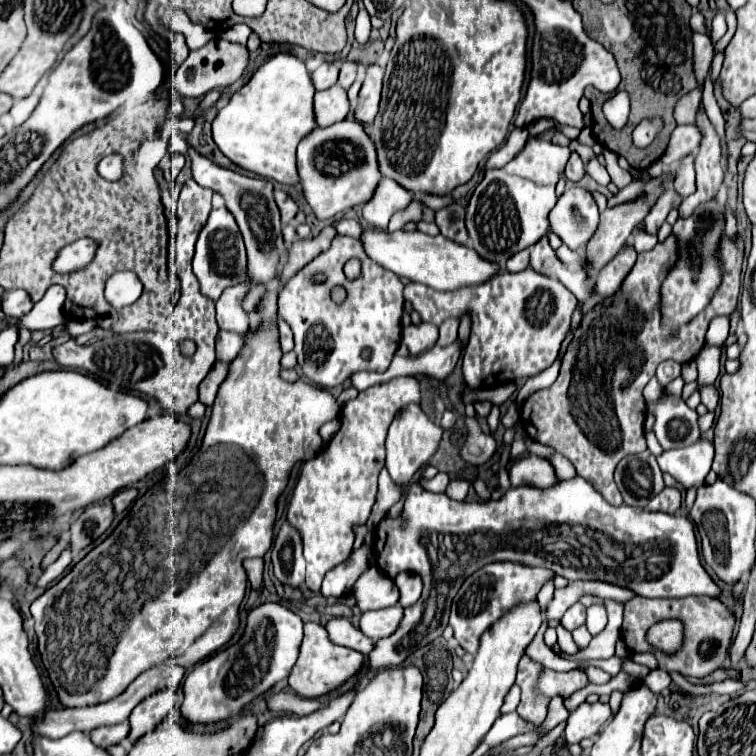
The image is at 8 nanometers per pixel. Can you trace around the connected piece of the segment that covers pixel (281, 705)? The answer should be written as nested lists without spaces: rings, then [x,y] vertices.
[[[278,692],[278,694],[266,696],[266,706],[272,712],[288,712],[288,714],[306,716],[306,714],[318,710],[322,704],[314,698],[302,698],[294,692]]]

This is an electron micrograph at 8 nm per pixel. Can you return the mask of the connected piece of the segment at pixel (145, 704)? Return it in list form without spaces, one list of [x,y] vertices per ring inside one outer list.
[[[164,688],[158,690],[156,694],[150,694],[148,698],[144,698],[130,714],[130,734],[128,740],[134,742],[136,738],[144,736],[146,732],[150,732],[152,728],[156,728],[166,716],[168,716],[168,708],[174,702],[174,690]]]

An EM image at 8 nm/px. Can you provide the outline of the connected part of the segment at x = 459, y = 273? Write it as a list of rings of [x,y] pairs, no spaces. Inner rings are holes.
[[[364,228],[362,230],[362,246],[384,270],[390,270],[402,278],[410,278],[412,282],[426,284],[434,290],[458,290],[462,286],[470,284],[482,284],[490,280],[500,266],[480,258],[472,248],[466,248],[462,244],[456,244],[448,238],[440,236],[428,236],[420,230],[396,230],[396,232],[386,232],[386,230],[376,230],[376,228]]]

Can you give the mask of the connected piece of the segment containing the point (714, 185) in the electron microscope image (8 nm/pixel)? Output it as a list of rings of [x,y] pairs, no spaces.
[[[702,108],[696,114],[696,128],[702,134],[700,148],[696,154],[696,192],[690,194],[682,202],[682,206],[680,206],[682,218],[688,218],[698,204],[716,198],[718,188],[724,178],[724,170],[720,164],[720,156],[722,156],[720,136],[716,134],[714,126],[710,124],[710,120]]]

